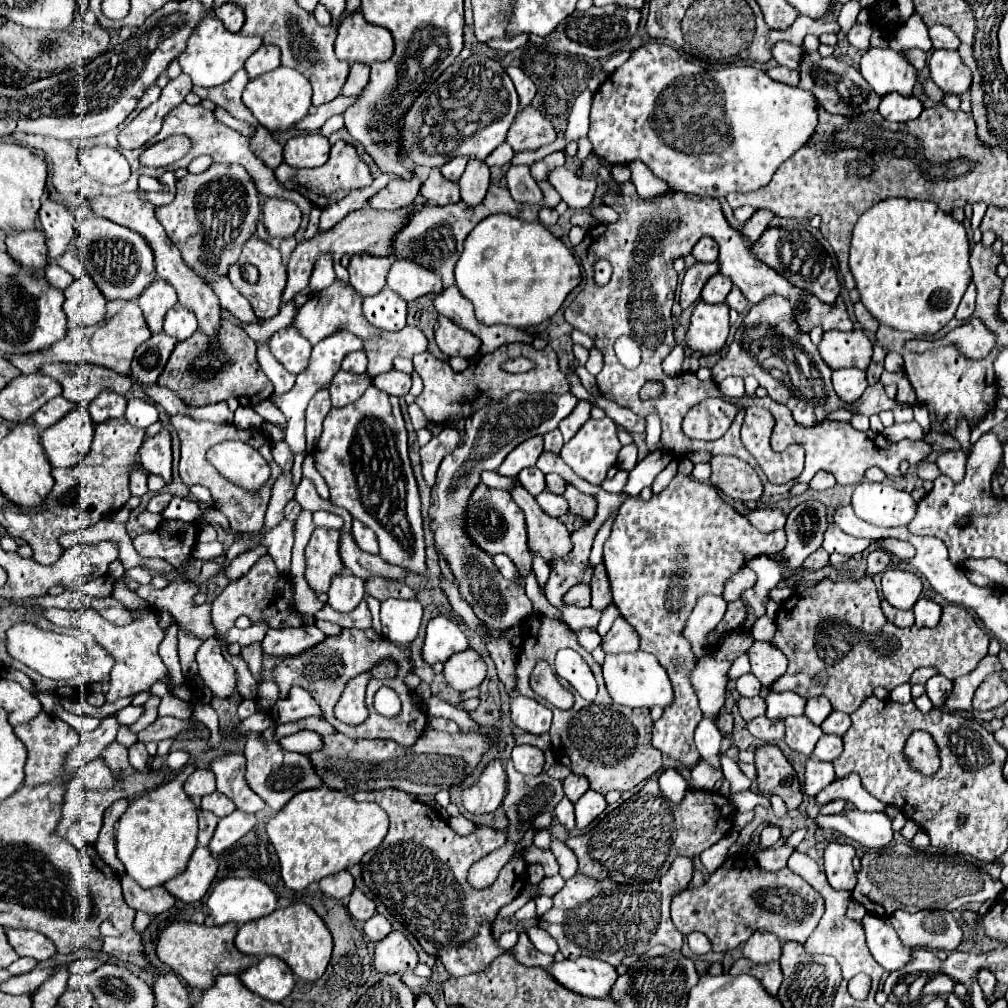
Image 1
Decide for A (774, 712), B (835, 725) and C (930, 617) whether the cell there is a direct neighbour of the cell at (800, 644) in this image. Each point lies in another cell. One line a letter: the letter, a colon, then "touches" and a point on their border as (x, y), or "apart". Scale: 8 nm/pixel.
A: touches (787, 691)
B: touches (842, 711)
C: touches (935, 625)

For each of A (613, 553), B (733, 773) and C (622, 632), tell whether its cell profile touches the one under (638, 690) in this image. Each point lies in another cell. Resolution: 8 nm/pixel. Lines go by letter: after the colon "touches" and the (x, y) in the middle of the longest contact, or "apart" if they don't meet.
A: touches (666, 673)
B: apart
C: touches (622, 652)

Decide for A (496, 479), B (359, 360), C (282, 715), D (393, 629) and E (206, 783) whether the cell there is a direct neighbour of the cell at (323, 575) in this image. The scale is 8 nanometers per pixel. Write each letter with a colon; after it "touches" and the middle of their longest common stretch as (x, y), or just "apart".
A: apart
B: apart
C: apart
D: apart
E: apart

